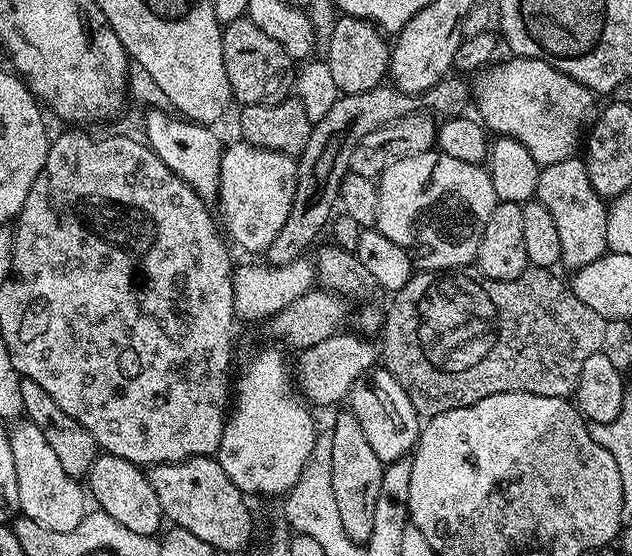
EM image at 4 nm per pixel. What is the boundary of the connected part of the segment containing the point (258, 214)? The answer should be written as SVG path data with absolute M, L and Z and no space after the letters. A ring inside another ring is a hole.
M241 139L235 141L235 145L227 144L222 151L216 205L222 208L223 222L221 221L221 224L224 229L224 224L226 224L225 232L228 234L229 240L233 244L235 241L240 248L247 249L250 253L261 254L270 246L272 239L276 239L276 235L280 235L280 227L284 227L284 223L288 219L288 211L292 211L298 167L291 154L261 149Z

